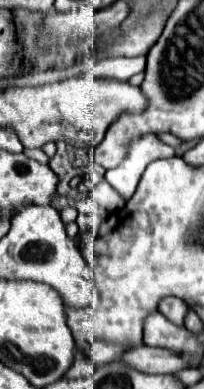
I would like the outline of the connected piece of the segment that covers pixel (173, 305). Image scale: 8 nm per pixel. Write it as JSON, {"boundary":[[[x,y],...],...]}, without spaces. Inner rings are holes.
{"boundary":[[[164,298],[164,302],[160,302],[158,310],[170,318],[174,324],[184,324],[184,316],[188,312],[188,306],[184,302],[180,302],[178,298]]]}

